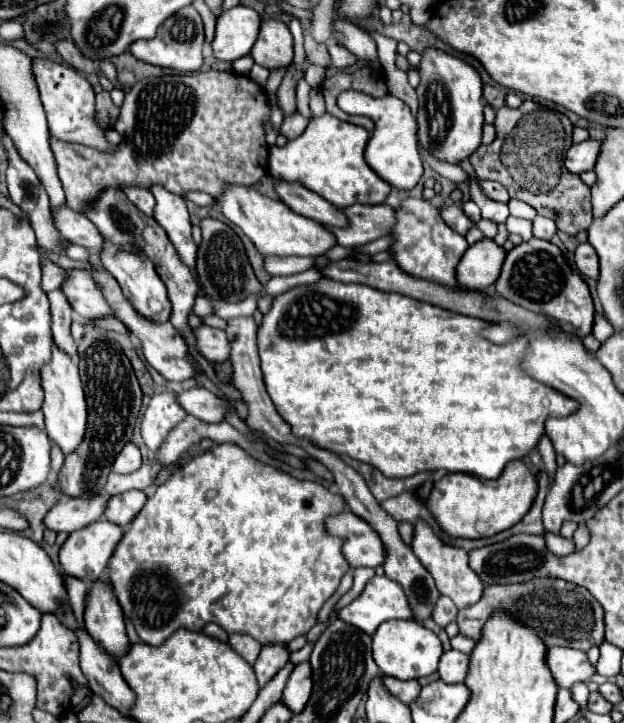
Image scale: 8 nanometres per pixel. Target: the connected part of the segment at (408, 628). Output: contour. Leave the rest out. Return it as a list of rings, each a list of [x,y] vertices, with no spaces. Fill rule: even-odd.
[[[387,620],[373,634],[373,658],[385,676],[411,680],[429,676],[437,670],[441,658],[441,640],[429,628],[413,620]]]

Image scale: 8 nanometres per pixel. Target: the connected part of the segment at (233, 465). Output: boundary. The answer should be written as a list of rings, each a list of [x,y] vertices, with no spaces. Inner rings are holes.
[[[215,444],[207,452],[201,452],[201,454],[193,456],[187,464],[177,468],[171,474],[171,478],[167,482],[159,484],[155,494],[147,498],[143,510],[135,516],[129,530],[123,534],[121,542],[117,544],[117,548],[113,552],[113,562],[109,564],[109,570],[107,570],[107,576],[113,582],[117,600],[121,604],[125,616],[129,616],[129,620],[133,622],[139,638],[145,644],[159,646],[175,630],[179,630],[179,628],[201,630],[207,622],[219,624],[227,634],[233,634],[233,632],[251,634],[261,644],[267,644],[267,642],[289,644],[295,636],[307,634],[315,626],[317,612],[333,596],[333,592],[337,590],[343,574],[351,568],[345,562],[345,556],[343,556],[345,538],[331,536],[327,532],[327,524],[325,524],[329,516],[337,516],[337,514],[341,514],[345,510],[347,510],[345,498],[341,498],[339,492],[333,492],[331,488],[325,488],[323,484],[313,482],[313,480],[297,480],[297,478],[289,476],[287,472],[283,472],[283,470],[279,470],[275,466],[269,466],[269,464],[265,464],[261,460],[255,460],[245,450],[241,450],[241,446]]]

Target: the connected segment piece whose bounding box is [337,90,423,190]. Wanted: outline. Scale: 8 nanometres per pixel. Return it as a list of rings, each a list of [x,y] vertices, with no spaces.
[[[353,90],[343,92],[337,98],[337,104],[347,114],[363,114],[375,122],[375,130],[373,130],[373,134],[367,142],[367,150],[365,150],[367,164],[377,174],[381,174],[381,178],[387,184],[391,184],[393,188],[411,190],[423,174],[423,164],[421,164],[419,148],[417,148],[417,122],[411,116],[409,106],[391,94],[387,94],[383,98],[371,98],[367,94],[353,92]]]

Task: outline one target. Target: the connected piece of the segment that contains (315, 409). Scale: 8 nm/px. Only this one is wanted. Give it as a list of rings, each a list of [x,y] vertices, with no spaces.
[[[321,280],[317,284],[295,286],[293,290],[275,296],[273,308],[269,314],[263,316],[263,324],[259,326],[259,356],[261,356],[261,370],[265,378],[267,392],[277,406],[277,412],[283,416],[285,422],[291,424],[293,434],[305,436],[315,440],[321,448],[333,450],[337,454],[349,454],[355,460],[373,464],[385,476],[403,478],[413,476],[423,470],[437,470],[443,468],[447,472],[463,472],[473,474],[477,478],[495,480],[503,474],[505,466],[513,460],[525,460],[531,450],[537,448],[539,440],[545,434],[545,420],[551,416],[567,416],[577,410],[577,402],[569,396],[543,386],[529,374],[525,374],[521,366],[521,356],[529,348],[529,340],[525,336],[515,336],[507,344],[493,344],[485,340],[479,332],[489,326],[483,318],[473,318],[465,314],[457,314],[397,292],[383,292],[373,290],[361,284],[343,284],[337,280]]]

